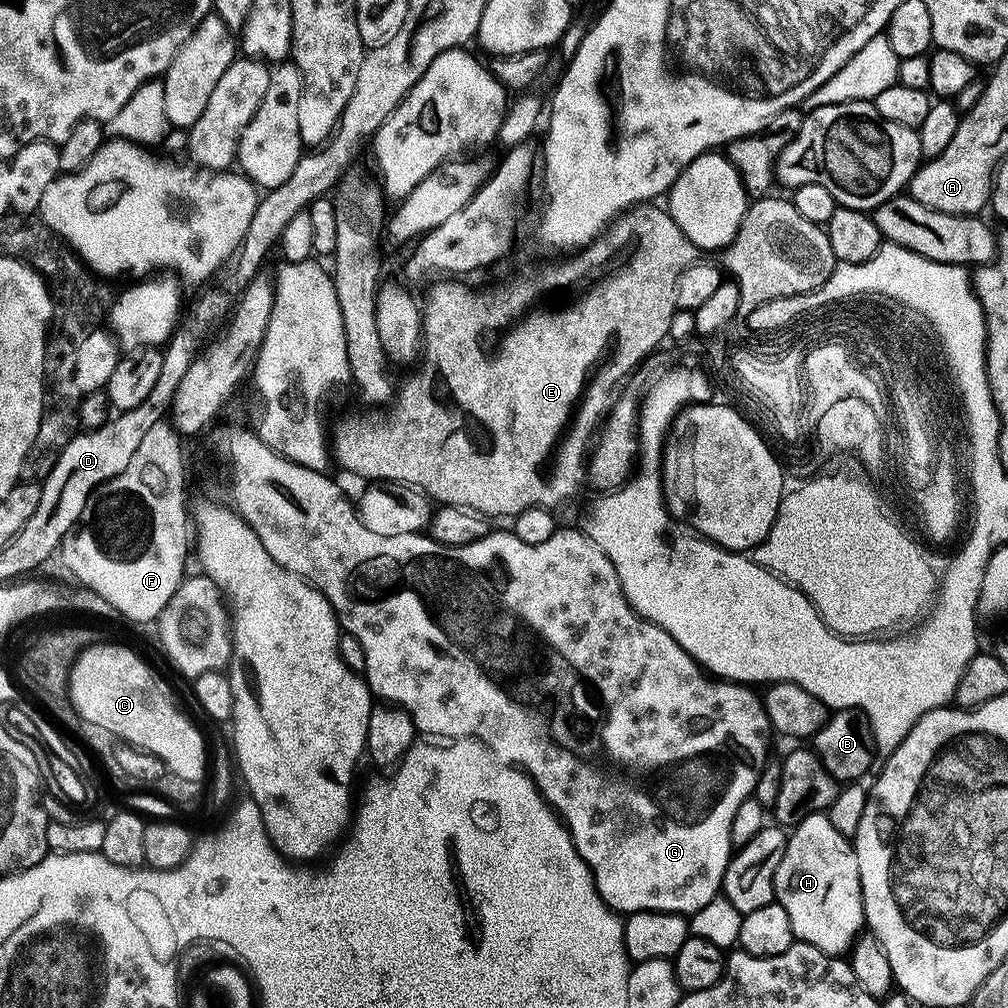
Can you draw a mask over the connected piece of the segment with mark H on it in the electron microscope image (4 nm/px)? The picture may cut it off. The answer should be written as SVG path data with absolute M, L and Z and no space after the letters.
M808 814L791 829L786 846L786 858L778 866L776 875L776 903L790 914L790 926L797 941L822 950L828 956L837 958L851 953L858 937L865 931L864 891L862 874L858 866L858 854L851 839L834 830L826 814Z

